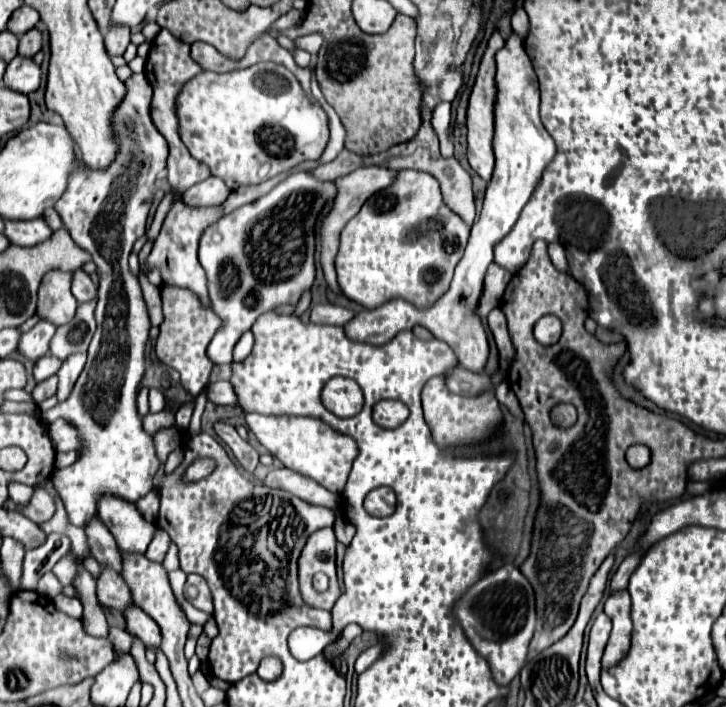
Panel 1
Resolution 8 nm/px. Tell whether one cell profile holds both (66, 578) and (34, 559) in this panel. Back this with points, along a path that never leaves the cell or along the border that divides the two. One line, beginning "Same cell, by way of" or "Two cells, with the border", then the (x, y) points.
Two cells, with the border (52, 571), (53, 566), (55, 566), (55, 564), (57, 564), (57, 562), (63, 556), (65, 556), (65, 554), (68, 554), (70, 552)

